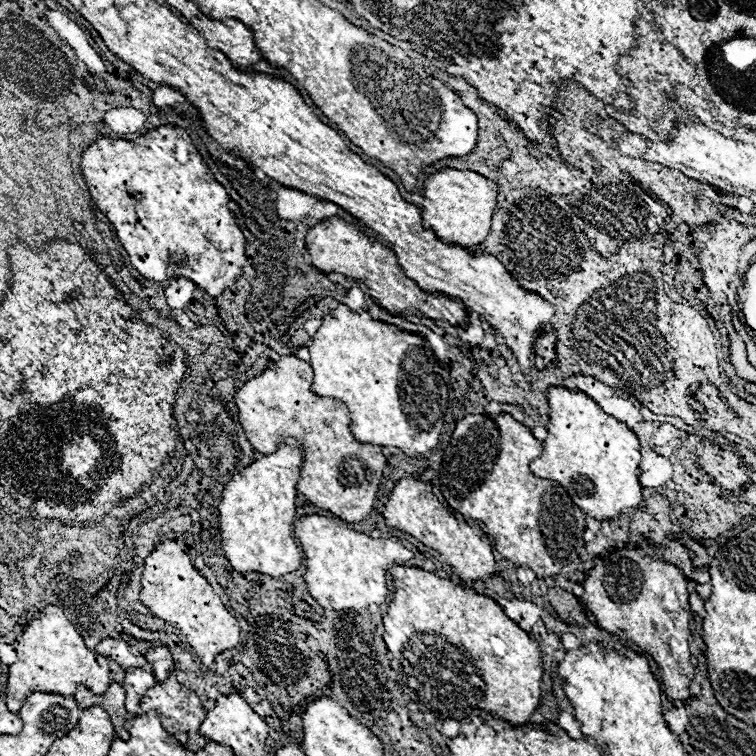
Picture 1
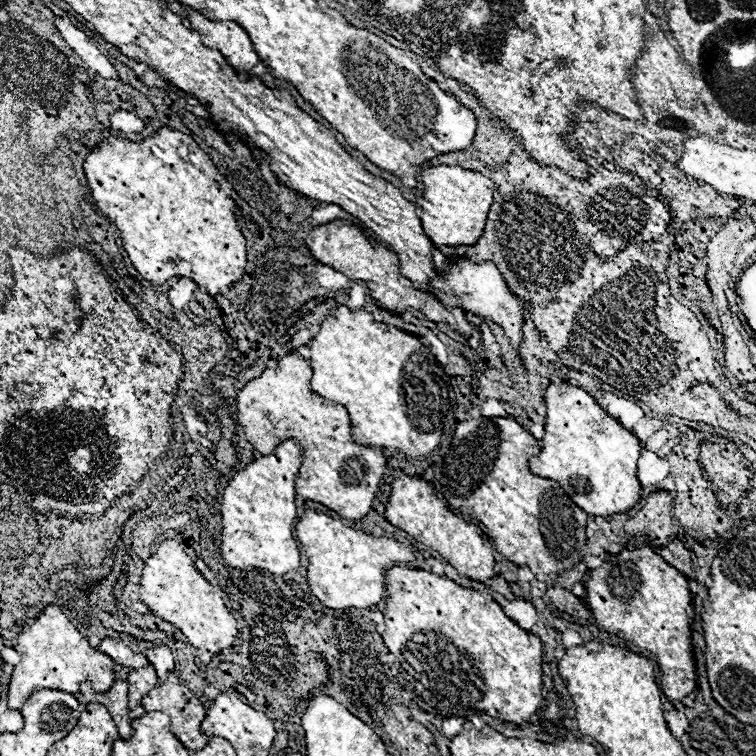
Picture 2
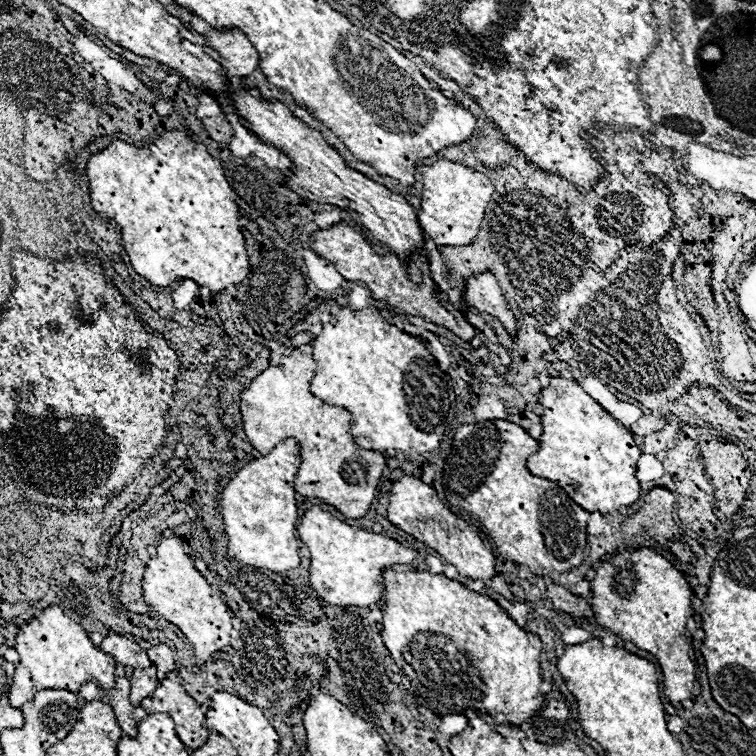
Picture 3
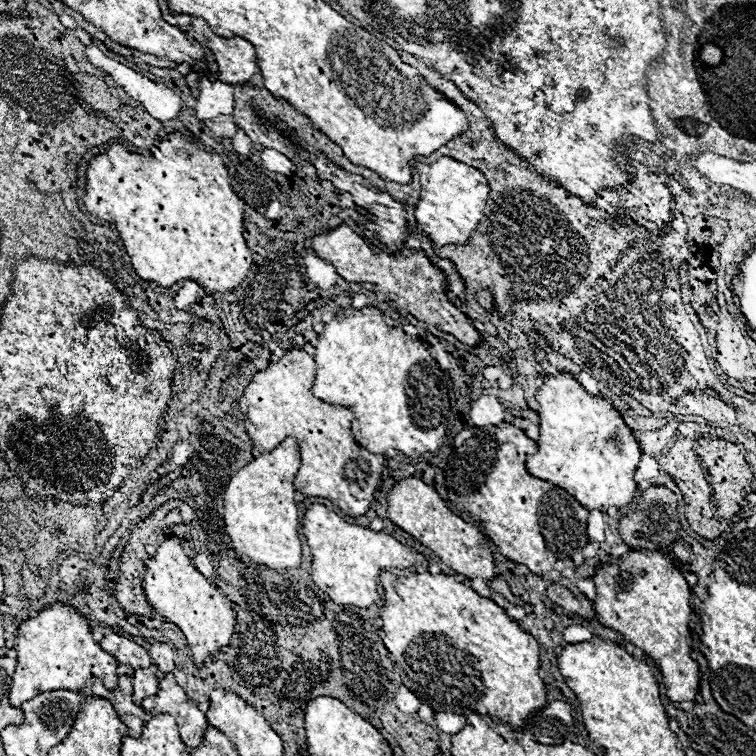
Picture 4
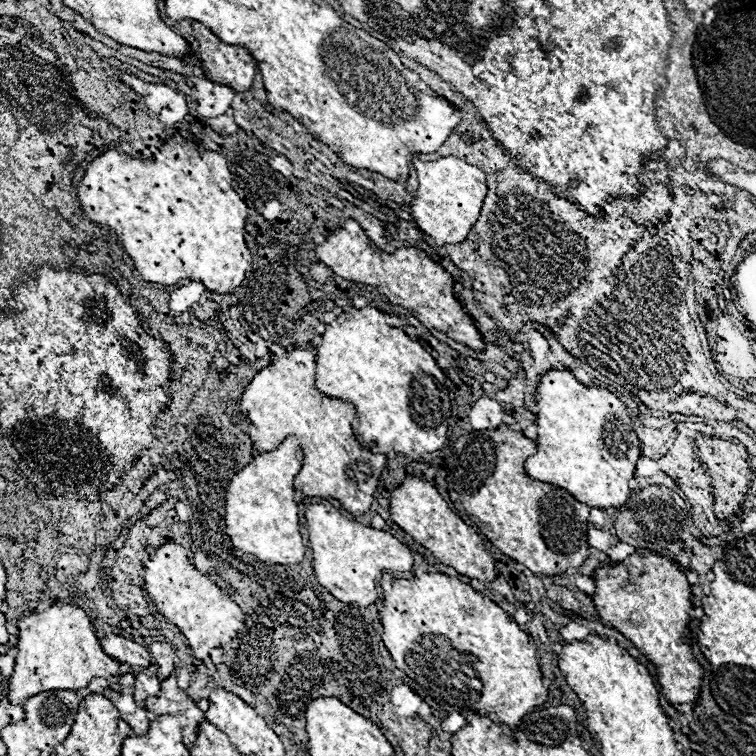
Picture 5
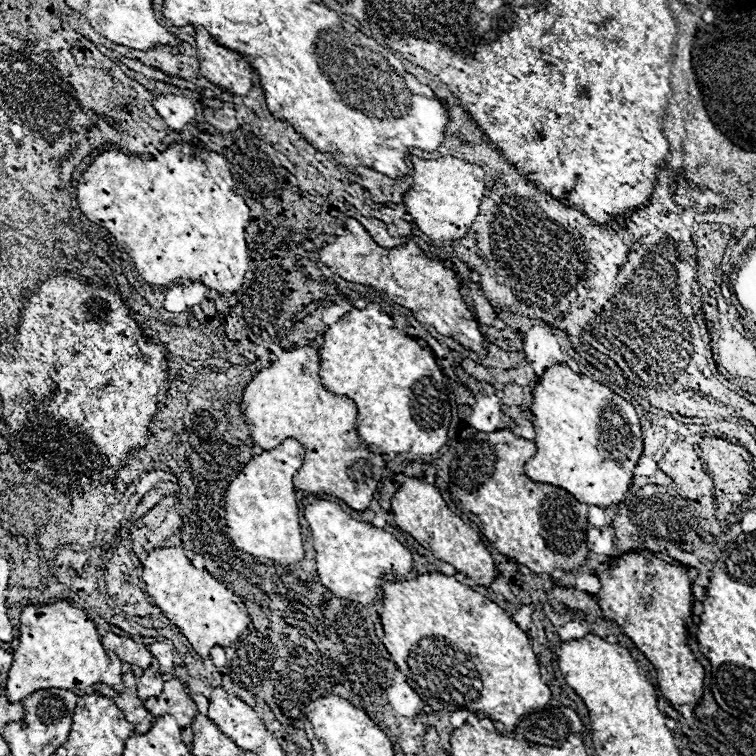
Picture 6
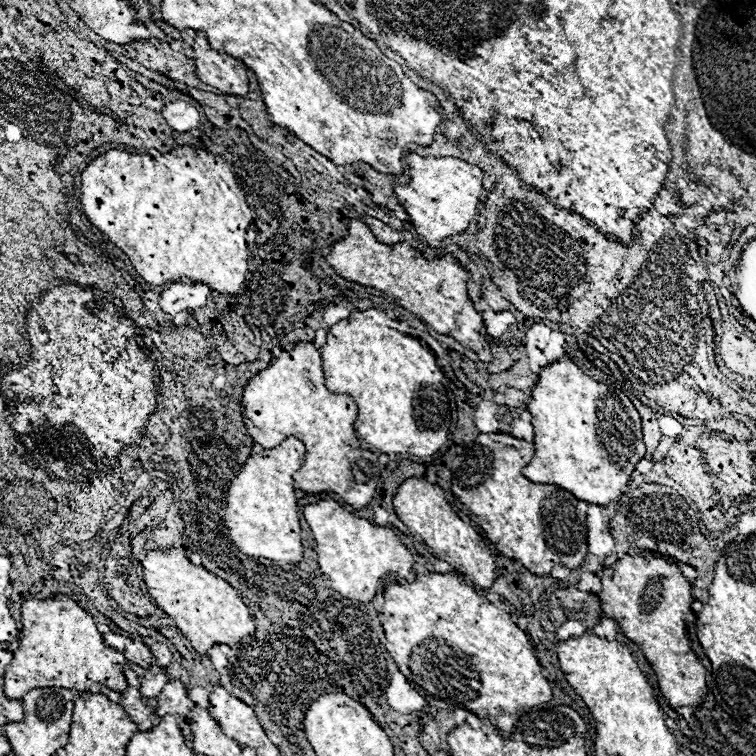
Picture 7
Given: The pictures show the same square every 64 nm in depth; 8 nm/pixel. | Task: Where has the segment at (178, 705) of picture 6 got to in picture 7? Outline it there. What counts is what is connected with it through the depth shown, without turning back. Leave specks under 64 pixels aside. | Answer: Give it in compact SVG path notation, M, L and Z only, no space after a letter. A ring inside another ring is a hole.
M170 680L164 690L154 698L154 706L156 706L156 714L158 716L166 716L166 714L174 714L178 718L180 730L184 732L184 738L188 740L188 744L192 742L192 732L190 732L190 722L188 722L188 712L192 710L192 700L186 694L186 688L180 680Z

